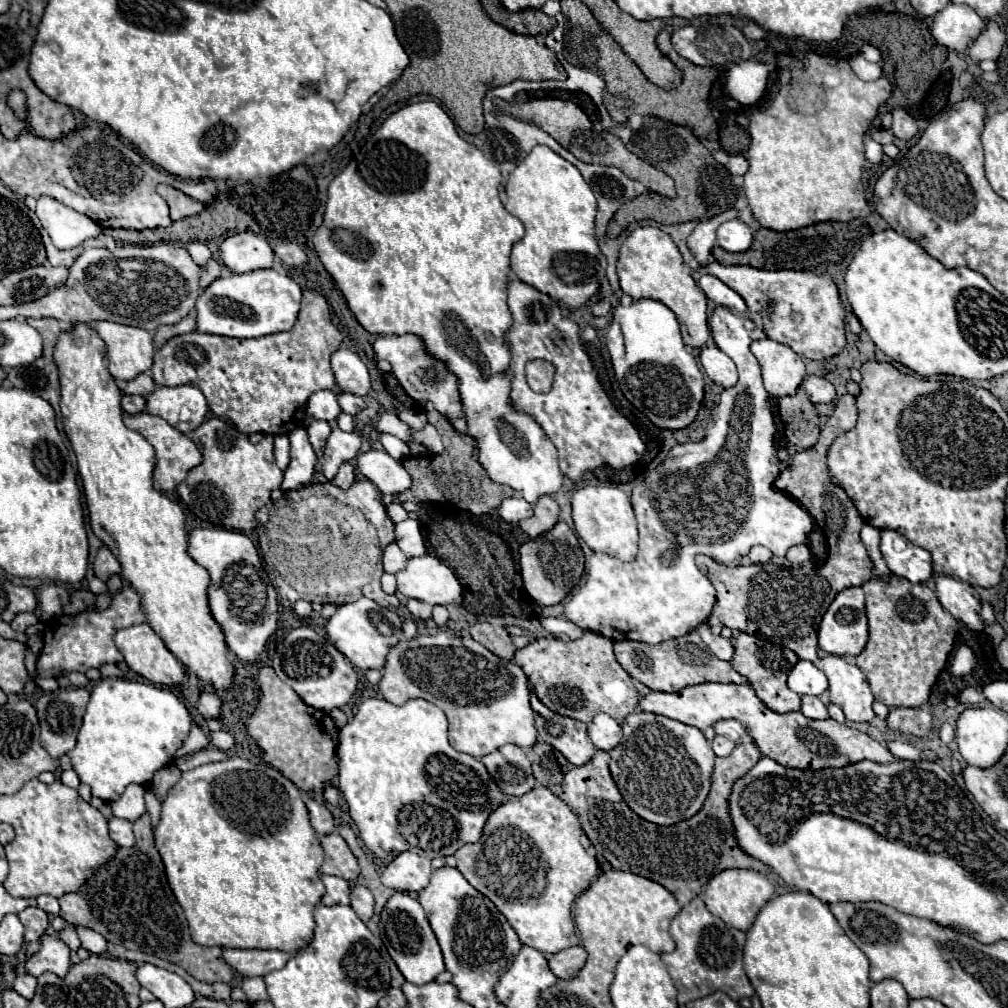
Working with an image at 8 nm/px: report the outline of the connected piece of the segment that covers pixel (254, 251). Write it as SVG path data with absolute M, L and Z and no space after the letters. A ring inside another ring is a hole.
M244 230L228 236L220 244L220 258L232 272L252 272L274 266L274 250L264 236Z

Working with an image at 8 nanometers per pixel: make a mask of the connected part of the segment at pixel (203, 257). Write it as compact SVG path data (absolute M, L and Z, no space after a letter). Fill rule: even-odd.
M188 242L188 244L184 244L184 248L192 254L194 262L200 266L206 266L208 260L212 260L212 256L214 256L212 250L204 242Z

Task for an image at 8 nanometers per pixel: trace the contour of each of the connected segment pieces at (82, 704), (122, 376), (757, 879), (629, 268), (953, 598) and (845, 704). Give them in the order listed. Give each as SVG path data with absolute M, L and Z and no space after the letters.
M66 688L66 690L46 692L36 700L34 706L38 710L38 718L42 726L40 742L52 758L60 758L76 746L76 734L82 726L82 716L86 712L88 698L90 698L90 692L86 688Z
M94 322L92 328L106 342L108 368L116 380L128 382L150 370L154 356L150 332L114 322Z
M724 870L708 880L704 894L704 904L714 916L722 918L728 926L746 932L752 926L758 910L774 896L774 886L764 874L756 870Z
M654 226L636 228L628 240L620 248L618 258L618 278L624 294L634 300L652 298L664 302L678 318L684 344L690 348L700 348L710 338L708 316L706 316L706 294L698 288L694 278L690 276L690 268L684 264L682 254L668 234Z
M936 576L936 594L940 604L970 630L984 630L984 620L980 616L980 596L976 590L952 576Z
M824 656L816 662L830 682L830 702L840 706L852 722L872 722L876 718L872 710L874 696L868 680L854 660L844 656Z

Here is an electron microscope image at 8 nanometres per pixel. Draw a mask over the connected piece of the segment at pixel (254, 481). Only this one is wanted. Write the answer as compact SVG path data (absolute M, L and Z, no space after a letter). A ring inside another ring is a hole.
M214 416L192 432L192 440L200 448L204 460L186 476L186 484L190 488L188 508L198 518L212 522L214 526L234 530L256 528L254 512L270 502L270 492L280 488L284 476L274 464L274 438L264 436L260 442L252 444L232 422L228 424L226 420Z

